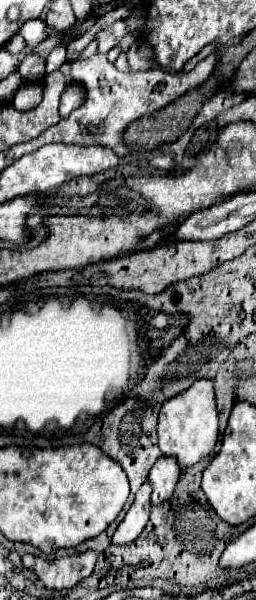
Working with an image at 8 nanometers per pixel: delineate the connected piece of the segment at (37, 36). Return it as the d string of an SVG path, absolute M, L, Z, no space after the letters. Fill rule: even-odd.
M31 19L31 21L23 23L23 29L19 33L25 37L27 45L35 47L35 45L39 45L47 37L45 29L47 29L47 25L41 19Z

